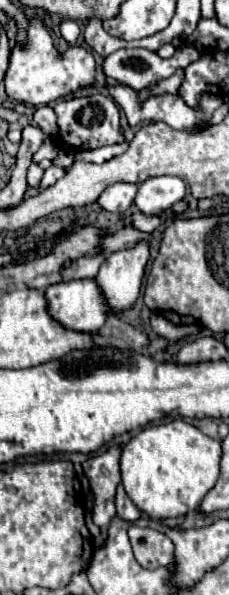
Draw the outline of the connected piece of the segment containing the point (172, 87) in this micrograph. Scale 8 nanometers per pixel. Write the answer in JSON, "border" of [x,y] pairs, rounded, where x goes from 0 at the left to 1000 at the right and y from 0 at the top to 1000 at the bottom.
{"border":[[[777,114],[742,131],[725,131],[725,134],[699,134],[690,141],[672,141],[655,151],[629,151],[629,155],[611,155],[611,165],[646,165],[655,158],[716,158],[716,155],[769,155],[777,148],[786,148],[786,141],[803,138],[803,131],[795,131],[795,114]]]}

